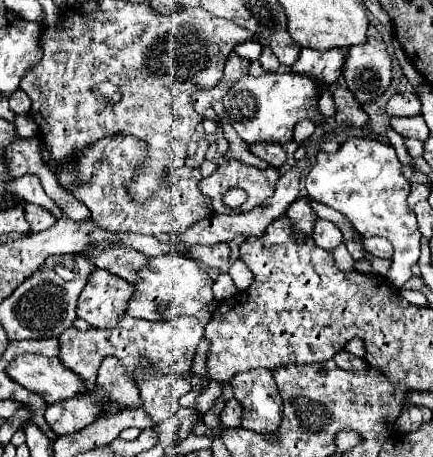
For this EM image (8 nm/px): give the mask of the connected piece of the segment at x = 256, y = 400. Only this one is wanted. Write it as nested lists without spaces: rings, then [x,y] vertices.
[[[253,369],[253,371],[237,373],[231,379],[231,387],[233,387],[233,397],[243,407],[241,427],[263,433],[263,435],[267,435],[267,439],[271,439],[271,435],[275,433],[275,427],[279,427],[279,423],[281,423],[281,395],[277,391],[271,371],[269,369]]]

